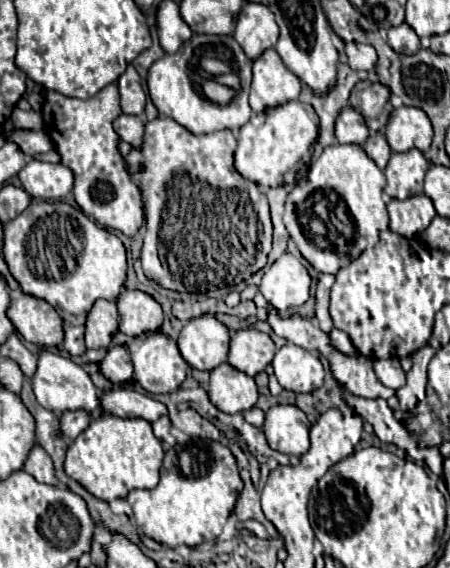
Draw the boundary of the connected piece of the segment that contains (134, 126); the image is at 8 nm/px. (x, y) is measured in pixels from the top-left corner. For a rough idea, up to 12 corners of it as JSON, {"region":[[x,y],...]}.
{"region":[[121,114],[113,122],[121,140],[141,148],[145,120]]}

